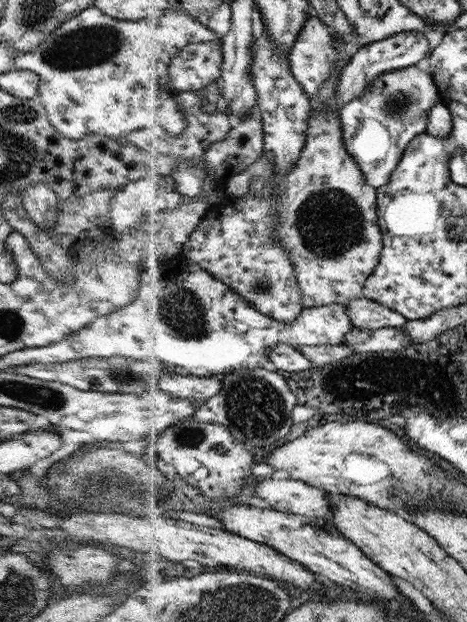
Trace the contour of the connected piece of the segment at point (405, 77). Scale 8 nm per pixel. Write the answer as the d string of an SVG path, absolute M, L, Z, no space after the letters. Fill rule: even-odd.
M410 66L378 76L360 97L342 108L340 112L348 150L366 173L369 185L380 189L391 184L396 168L407 150L407 145L417 136L427 134L427 122L431 109L441 102L442 90L430 69L423 70Z

